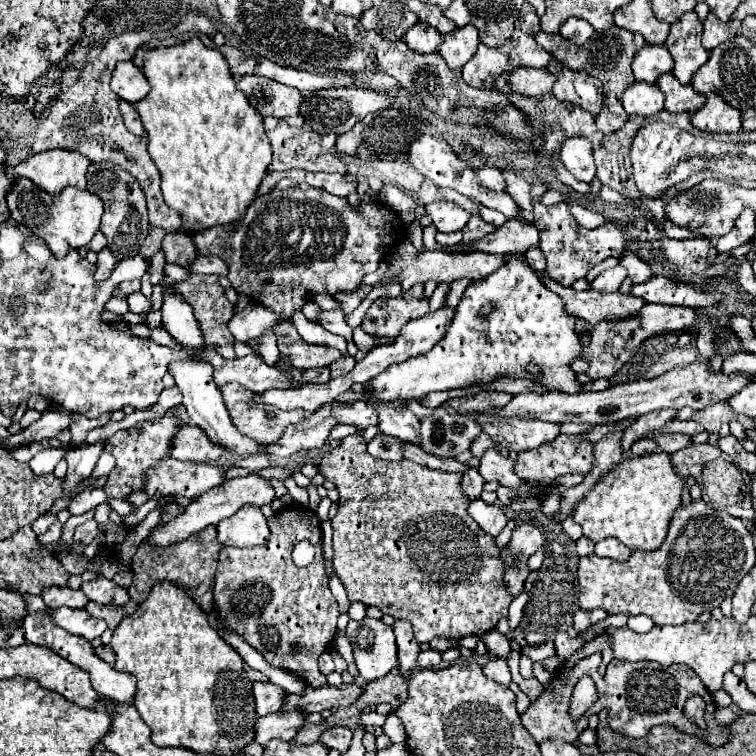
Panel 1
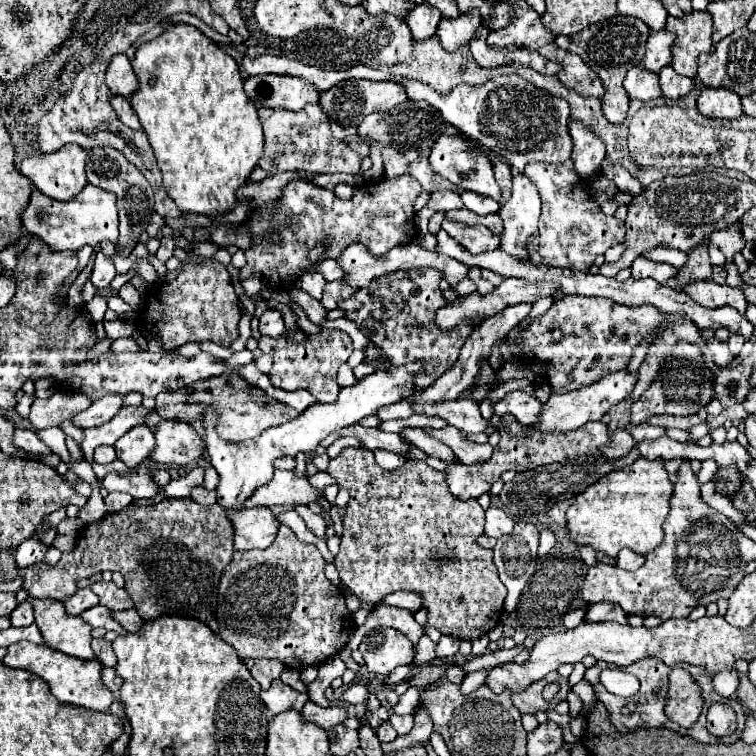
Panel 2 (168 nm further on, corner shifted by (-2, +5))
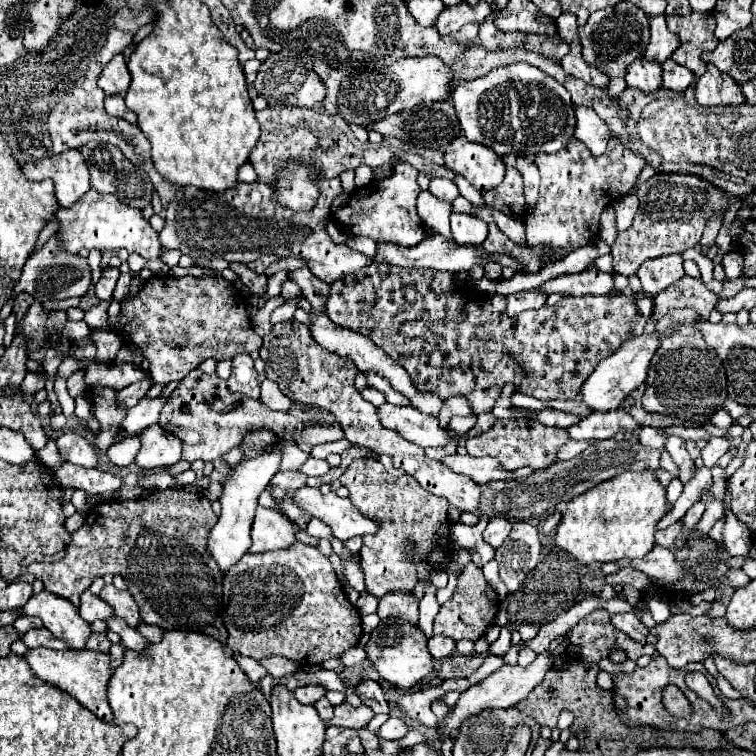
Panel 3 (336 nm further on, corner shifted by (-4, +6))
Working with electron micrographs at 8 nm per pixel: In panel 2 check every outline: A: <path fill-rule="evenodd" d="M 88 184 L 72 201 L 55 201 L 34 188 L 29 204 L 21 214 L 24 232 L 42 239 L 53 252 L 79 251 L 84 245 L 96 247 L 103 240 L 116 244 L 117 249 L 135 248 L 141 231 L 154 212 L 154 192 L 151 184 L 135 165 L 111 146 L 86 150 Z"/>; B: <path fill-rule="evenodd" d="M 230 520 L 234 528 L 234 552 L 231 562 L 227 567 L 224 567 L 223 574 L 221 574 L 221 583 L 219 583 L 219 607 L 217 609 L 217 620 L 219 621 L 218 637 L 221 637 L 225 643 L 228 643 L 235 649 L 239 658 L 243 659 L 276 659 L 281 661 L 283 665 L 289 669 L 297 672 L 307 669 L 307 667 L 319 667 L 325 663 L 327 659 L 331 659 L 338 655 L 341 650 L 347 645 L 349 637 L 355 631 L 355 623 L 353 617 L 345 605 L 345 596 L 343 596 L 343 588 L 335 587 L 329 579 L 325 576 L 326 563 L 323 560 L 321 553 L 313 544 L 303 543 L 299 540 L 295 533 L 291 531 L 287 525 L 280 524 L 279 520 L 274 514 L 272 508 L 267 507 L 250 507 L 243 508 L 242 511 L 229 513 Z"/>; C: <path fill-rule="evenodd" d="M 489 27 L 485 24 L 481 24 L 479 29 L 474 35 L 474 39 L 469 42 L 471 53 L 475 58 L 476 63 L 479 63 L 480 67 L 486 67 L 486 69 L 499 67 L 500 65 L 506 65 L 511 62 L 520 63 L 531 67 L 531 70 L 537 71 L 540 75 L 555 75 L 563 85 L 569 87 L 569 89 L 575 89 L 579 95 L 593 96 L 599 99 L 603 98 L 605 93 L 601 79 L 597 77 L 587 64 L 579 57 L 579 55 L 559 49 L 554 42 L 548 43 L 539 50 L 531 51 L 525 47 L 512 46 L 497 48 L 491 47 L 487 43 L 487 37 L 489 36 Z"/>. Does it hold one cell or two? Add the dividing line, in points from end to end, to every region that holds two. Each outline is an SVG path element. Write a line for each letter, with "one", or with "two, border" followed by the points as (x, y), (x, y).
A: two, border (88, 184), (98, 186), (115, 195), (119, 232), (116, 243)
B: two, border (280, 524), (272, 543), (266, 547), (261, 549), (234, 550)
C: two, border (538, 50), (541, 55), (557, 61), (561, 65), (556, 75)

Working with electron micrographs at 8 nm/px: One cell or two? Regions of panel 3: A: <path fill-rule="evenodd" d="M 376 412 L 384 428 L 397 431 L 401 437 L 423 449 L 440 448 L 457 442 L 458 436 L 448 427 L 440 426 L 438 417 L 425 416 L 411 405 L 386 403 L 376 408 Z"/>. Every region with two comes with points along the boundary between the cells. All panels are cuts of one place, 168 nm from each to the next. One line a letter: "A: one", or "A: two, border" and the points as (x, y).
A: one

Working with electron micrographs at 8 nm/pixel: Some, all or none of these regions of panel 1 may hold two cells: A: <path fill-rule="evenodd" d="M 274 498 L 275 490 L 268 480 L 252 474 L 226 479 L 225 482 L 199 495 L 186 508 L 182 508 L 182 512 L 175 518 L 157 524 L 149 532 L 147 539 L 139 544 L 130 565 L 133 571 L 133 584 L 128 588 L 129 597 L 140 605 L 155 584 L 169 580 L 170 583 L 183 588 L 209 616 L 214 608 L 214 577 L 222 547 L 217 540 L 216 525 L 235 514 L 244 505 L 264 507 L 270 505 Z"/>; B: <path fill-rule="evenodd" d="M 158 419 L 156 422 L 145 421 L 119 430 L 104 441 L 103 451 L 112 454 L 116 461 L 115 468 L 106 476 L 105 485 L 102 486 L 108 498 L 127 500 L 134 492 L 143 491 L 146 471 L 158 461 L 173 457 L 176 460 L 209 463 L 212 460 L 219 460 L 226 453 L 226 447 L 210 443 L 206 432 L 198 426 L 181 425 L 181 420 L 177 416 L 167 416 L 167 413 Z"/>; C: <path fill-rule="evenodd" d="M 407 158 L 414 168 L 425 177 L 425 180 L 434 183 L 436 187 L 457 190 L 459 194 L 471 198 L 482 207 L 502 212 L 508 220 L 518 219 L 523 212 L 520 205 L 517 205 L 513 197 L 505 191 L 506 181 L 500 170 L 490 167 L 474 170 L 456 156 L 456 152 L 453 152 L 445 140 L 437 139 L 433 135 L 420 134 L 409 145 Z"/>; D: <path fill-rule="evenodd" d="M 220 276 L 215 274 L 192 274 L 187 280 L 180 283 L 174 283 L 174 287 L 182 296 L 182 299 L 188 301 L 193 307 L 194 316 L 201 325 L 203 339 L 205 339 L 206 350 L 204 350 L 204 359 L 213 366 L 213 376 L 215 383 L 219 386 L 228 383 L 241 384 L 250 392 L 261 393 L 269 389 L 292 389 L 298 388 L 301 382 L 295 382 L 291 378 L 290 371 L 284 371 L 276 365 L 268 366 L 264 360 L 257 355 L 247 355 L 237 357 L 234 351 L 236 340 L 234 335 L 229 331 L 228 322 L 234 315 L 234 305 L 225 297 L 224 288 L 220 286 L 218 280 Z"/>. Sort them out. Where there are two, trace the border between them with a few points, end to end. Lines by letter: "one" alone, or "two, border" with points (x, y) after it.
A: two, border (215, 525), (209, 524), (186, 538), (167, 545), (154, 545), (147, 538)
B: two, border (182, 426), (176, 431), (171, 440), (170, 456)
C: two, border (474, 170), (476, 177), (486, 187), (504, 191)
D: two, border (206, 349), (212, 349), (225, 358), (235, 357)

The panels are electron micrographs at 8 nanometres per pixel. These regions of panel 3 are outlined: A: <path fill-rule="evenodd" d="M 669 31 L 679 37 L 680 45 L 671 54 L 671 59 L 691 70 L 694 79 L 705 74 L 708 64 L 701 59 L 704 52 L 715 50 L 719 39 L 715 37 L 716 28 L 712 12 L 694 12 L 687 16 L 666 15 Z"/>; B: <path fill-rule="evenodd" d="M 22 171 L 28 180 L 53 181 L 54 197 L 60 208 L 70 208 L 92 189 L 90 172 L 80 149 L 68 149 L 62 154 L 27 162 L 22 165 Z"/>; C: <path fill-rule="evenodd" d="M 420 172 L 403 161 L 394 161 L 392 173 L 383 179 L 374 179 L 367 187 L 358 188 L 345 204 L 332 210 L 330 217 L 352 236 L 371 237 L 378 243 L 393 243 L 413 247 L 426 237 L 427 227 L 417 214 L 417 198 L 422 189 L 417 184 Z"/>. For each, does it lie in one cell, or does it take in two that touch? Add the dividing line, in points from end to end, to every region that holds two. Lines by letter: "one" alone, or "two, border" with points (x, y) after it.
A: one
B: one
C: one

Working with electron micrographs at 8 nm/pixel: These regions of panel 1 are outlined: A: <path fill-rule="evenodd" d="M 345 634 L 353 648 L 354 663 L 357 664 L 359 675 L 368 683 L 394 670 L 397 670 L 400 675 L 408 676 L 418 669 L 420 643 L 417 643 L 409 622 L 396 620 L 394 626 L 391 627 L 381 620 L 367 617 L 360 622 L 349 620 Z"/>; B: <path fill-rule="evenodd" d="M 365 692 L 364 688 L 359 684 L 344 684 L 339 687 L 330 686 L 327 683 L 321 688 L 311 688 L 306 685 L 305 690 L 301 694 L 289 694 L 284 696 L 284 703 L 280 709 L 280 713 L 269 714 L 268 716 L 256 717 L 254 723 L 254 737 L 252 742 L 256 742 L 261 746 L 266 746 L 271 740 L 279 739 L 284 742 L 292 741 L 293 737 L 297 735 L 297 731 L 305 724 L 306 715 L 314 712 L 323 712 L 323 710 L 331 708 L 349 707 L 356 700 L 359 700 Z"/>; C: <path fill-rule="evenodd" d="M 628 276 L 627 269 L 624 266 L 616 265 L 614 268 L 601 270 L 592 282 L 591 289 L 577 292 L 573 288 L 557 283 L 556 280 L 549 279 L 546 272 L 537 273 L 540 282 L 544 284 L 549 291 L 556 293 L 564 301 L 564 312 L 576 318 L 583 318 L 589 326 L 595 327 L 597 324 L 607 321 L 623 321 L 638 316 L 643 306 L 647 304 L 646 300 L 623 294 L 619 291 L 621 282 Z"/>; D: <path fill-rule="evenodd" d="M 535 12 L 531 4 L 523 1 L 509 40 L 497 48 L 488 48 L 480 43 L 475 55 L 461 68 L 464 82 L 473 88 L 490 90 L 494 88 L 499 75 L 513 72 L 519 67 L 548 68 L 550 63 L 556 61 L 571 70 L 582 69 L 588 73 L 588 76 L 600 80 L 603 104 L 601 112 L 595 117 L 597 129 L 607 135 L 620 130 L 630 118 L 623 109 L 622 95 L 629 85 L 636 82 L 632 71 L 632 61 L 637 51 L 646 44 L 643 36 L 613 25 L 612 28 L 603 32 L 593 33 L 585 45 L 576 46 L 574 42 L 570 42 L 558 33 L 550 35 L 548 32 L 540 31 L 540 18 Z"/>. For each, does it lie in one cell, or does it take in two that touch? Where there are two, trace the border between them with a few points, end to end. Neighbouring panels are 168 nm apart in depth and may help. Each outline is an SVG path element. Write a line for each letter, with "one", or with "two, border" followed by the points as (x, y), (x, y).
A: two, border (392, 627), (396, 645), (397, 669)
B: two, border (280, 713), (299, 709), (305, 715)
C: two, border (591, 289), (605, 292), (618, 291)
D: two, border (539, 31), (535, 34), (534, 39), (557, 61)

